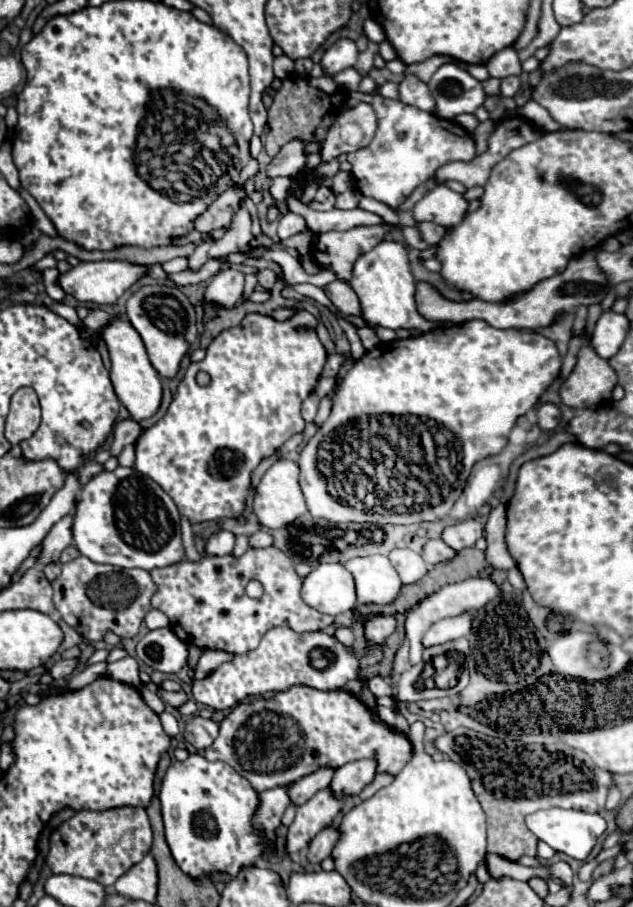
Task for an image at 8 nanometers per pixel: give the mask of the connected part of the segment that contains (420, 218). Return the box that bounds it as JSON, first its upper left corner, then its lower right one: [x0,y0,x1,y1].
[413,184,469,228]

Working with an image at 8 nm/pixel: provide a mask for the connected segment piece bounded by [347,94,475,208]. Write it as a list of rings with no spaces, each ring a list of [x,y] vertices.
[[[379,94],[371,102],[377,114],[377,132],[369,146],[347,154],[353,164],[355,188],[363,196],[371,196],[391,208],[401,206],[411,192],[435,176],[435,170],[449,162],[471,162],[475,158],[473,136],[455,120],[439,118],[431,112],[417,110],[399,100],[387,100]]]

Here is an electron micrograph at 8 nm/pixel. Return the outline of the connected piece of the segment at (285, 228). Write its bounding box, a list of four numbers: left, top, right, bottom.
[277,212,307,240]

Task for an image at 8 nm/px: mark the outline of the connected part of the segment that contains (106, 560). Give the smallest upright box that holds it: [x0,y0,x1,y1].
[73,466,185,570]

